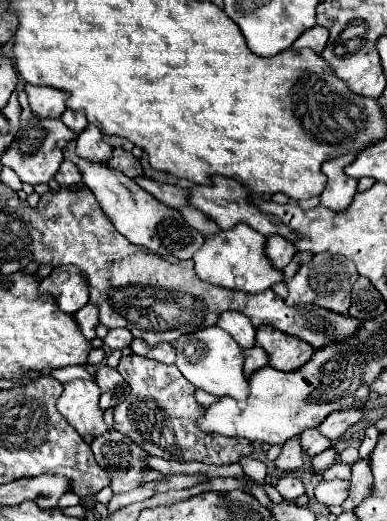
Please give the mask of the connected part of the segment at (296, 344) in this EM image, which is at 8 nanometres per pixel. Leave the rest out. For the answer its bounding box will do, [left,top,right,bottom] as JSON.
[257,326,313,372]

